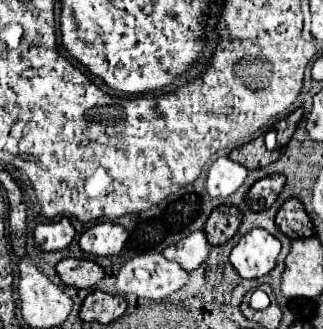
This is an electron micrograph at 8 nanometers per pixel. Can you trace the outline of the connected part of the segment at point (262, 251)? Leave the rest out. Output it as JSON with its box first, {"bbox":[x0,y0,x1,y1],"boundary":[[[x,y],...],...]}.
{"bbox":[230,228,280,280],"boundary":[[[254,228],[240,238],[230,252],[230,264],[244,280],[268,274],[280,254],[280,240],[262,228]]]}

